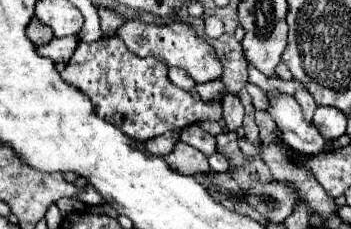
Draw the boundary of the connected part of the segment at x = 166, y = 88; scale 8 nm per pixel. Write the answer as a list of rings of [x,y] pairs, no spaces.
[[[102,37],[94,43],[78,43],[76,53],[60,73],[62,79],[80,89],[94,105],[96,115],[116,125],[134,141],[148,141],[166,131],[184,129],[200,121],[220,121],[220,101],[202,103],[196,91],[184,91],[166,77],[168,67],[154,57],[136,57],[118,37]]]

